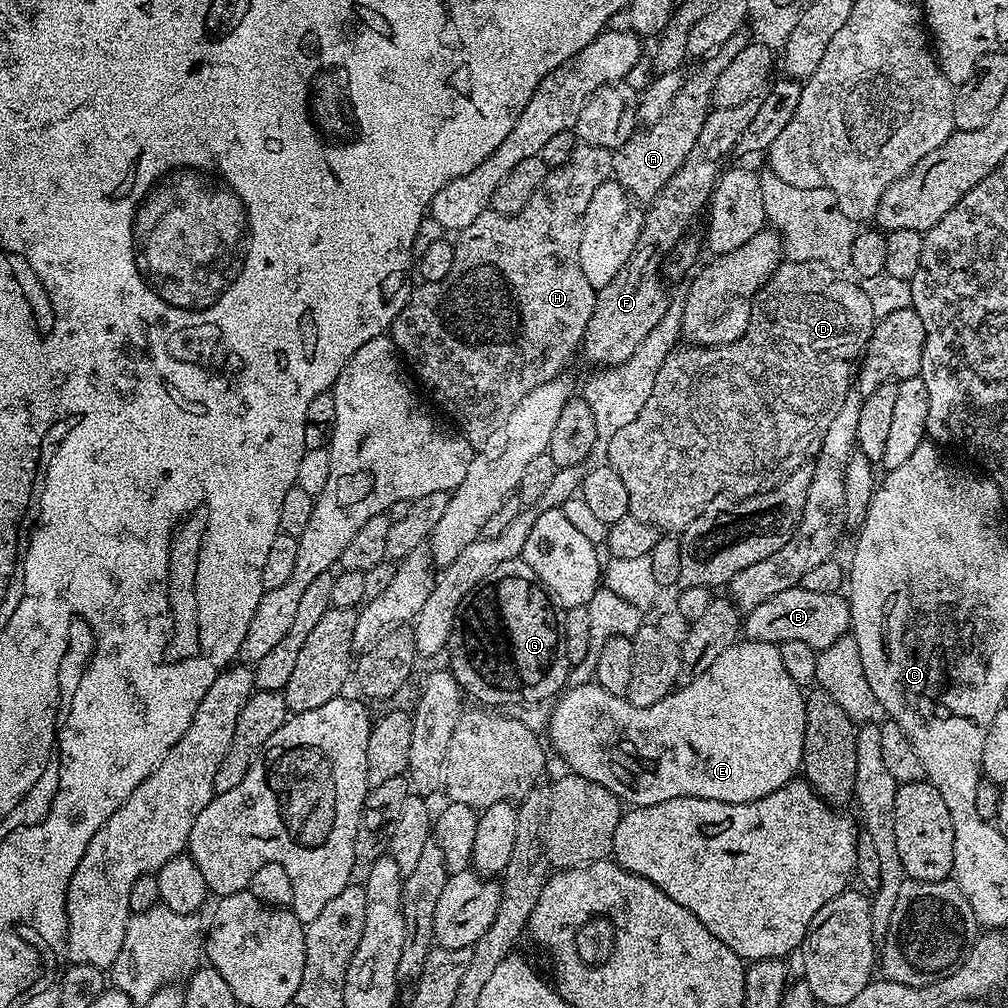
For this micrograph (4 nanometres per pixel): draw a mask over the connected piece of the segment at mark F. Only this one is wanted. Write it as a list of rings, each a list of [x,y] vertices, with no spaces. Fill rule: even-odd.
[[[755,96],[738,106],[713,107],[706,122],[702,122],[702,131],[698,133],[698,142],[694,142],[694,150],[686,154],[686,162],[678,166],[678,174],[674,174],[674,178],[670,178],[670,182],[666,182],[664,189],[651,201],[649,208],[652,209],[643,213],[634,254],[630,254],[626,266],[622,266],[613,280],[606,282],[606,286],[596,294],[594,314],[582,345],[582,356],[584,352],[585,358],[596,364],[594,366],[626,362],[666,314],[670,292],[668,288],[664,289],[664,262],[676,245],[689,235],[691,228],[688,227],[696,213],[707,209],[716,180],[725,167],[724,159],[732,151],[737,151],[742,134],[746,134],[746,126],[750,126],[754,114],[758,114],[760,101],[761,97]]]

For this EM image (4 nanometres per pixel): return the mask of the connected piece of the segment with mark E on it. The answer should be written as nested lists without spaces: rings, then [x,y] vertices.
[[[741,638],[726,650],[722,650],[718,658],[714,658],[714,666],[710,666],[710,670],[698,674],[698,678],[694,678],[688,684],[680,684],[673,688],[669,696],[662,698],[662,702],[654,702],[654,706],[634,706],[625,697],[610,694],[610,690],[606,690],[595,682],[569,687],[551,705],[550,715],[546,721],[546,733],[548,732],[549,740],[547,743],[550,748],[550,743],[552,743],[551,751],[568,763],[569,773],[586,778],[590,782],[598,782],[598,786],[606,786],[606,790],[610,790],[628,806],[637,808],[654,806],[658,802],[670,802],[670,798],[686,798],[687,796],[735,804],[754,802],[758,798],[766,798],[766,794],[774,794],[774,790],[786,786],[786,782],[790,782],[801,771],[804,759],[804,731],[806,730],[805,699],[801,685],[796,684],[794,678],[790,678],[790,674],[786,674],[786,669],[782,667],[782,654],[777,645]]]

